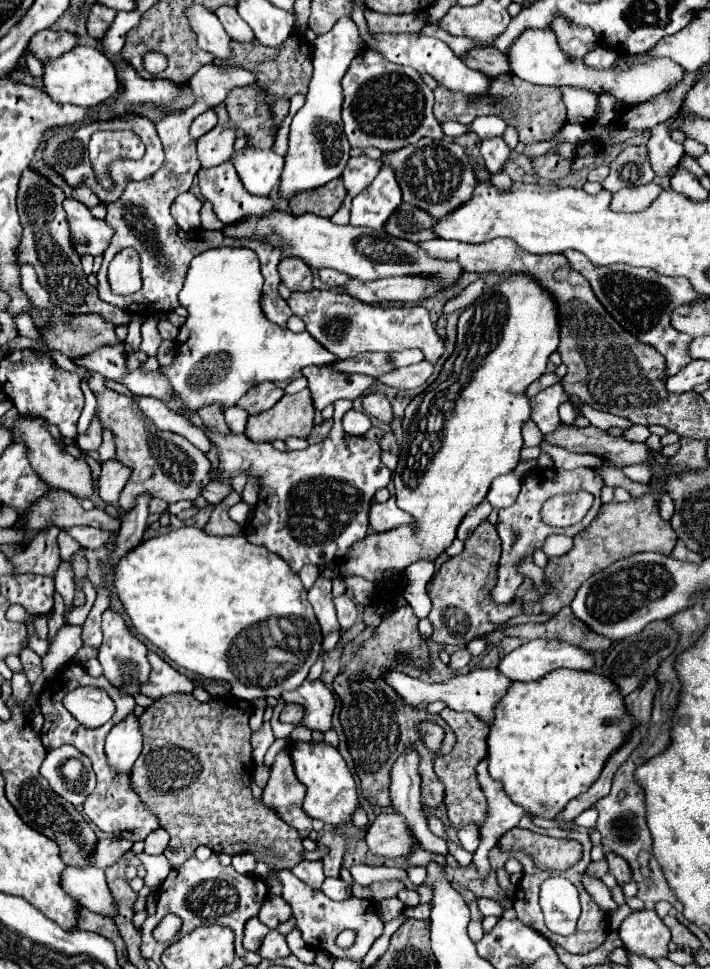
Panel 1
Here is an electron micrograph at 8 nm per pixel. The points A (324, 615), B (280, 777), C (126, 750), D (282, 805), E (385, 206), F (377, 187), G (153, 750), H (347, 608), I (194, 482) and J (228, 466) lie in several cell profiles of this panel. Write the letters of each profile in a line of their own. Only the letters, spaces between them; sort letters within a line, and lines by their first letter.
A
B D
C
E F
G
H
I
J

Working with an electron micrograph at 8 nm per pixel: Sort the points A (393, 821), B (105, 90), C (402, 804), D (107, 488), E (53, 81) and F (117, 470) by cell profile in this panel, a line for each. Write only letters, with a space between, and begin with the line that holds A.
A
B E
C
D F

